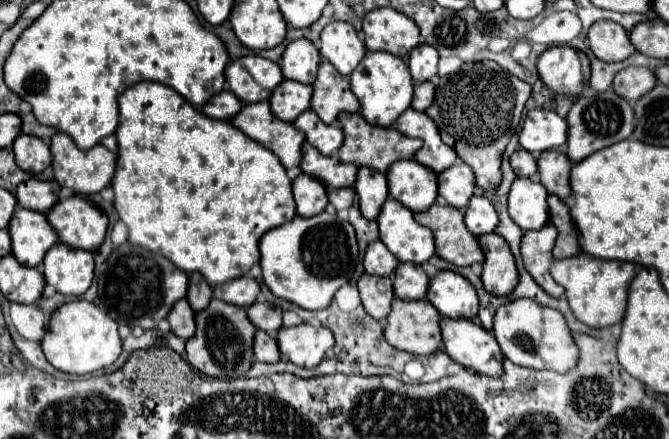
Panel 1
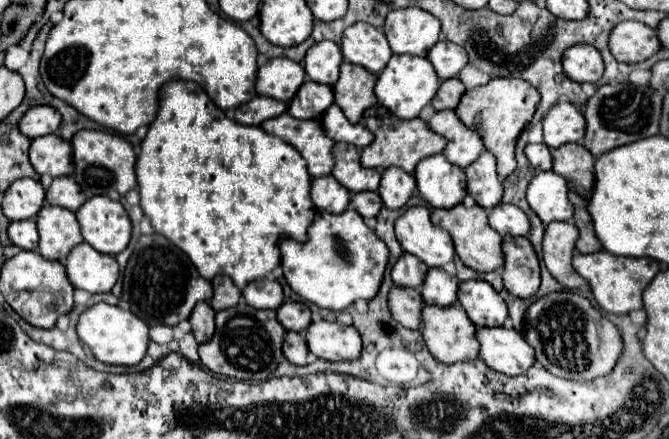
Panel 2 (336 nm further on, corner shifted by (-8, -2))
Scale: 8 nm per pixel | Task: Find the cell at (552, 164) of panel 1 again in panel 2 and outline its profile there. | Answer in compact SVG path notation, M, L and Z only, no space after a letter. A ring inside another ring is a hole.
M563 144L553 150L553 172L563 176L569 190L583 198L589 198L593 190L593 162L593 154L581 144Z

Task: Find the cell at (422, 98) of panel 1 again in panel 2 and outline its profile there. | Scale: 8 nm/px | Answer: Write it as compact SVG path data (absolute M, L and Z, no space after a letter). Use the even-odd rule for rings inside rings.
M449 78L445 82L441 82L435 98L433 98L433 108L435 110L447 110L447 108L455 108L459 104L459 98L463 96L465 86L461 84L459 78Z

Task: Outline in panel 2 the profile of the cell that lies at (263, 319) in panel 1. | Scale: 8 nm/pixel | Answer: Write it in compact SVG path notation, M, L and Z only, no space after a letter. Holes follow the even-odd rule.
M283 302L277 308L277 320L287 332L303 332L311 324L311 310L305 302Z

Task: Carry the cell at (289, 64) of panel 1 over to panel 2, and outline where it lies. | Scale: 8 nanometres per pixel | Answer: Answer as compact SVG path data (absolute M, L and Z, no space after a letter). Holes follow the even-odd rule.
M319 42L307 50L303 68L313 82L333 86L339 76L341 62L343 62L343 56L335 42Z

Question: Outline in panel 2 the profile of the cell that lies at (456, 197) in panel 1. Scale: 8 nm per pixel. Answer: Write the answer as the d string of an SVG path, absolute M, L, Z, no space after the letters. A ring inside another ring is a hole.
M483 150L481 156L465 168L465 176L467 176L467 192L479 206L489 210L501 202L503 186L497 178L495 158L491 156L491 152Z

